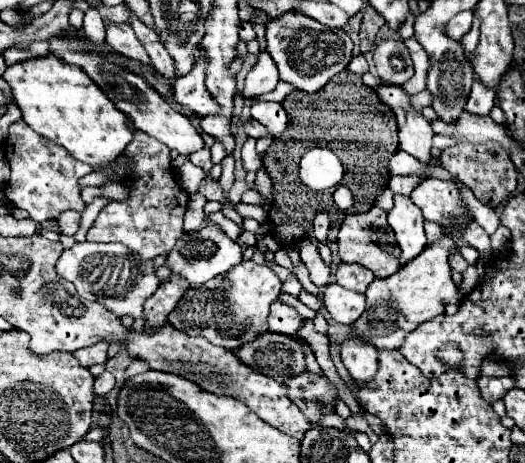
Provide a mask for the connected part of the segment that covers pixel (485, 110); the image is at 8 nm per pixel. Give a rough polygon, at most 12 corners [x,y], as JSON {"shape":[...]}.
{"shape":[[475,80],[465,110],[489,116],[495,92]]}

